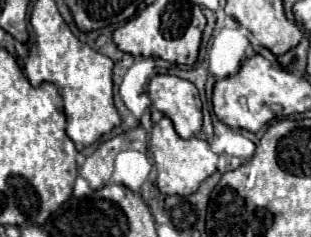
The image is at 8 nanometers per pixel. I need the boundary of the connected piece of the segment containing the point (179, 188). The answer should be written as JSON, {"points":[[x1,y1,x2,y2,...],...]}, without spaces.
{"points":[[163,117,159,123,153,125,153,133,149,139,149,153,153,155,153,163,157,169,159,191,165,195,191,195,209,175,217,171,217,155,211,151,209,143,199,137,181,139,167,117]]}

